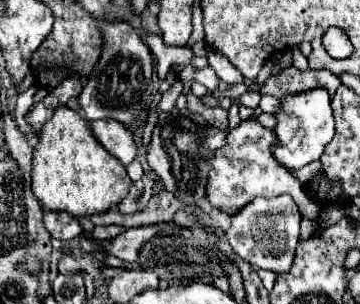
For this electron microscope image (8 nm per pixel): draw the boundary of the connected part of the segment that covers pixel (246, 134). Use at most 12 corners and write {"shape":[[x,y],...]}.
{"shape":[[253,118],[211,158],[207,200],[225,214],[257,196],[319,204],[271,154],[275,136]]}

